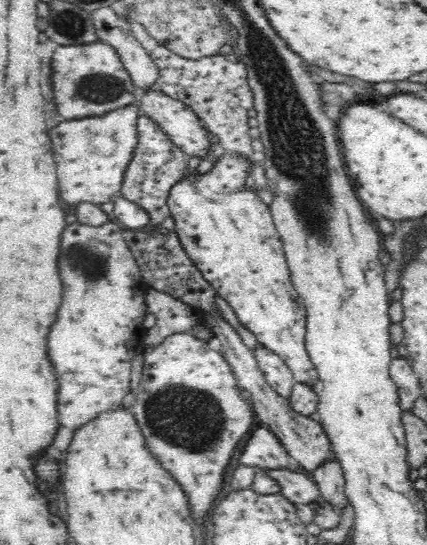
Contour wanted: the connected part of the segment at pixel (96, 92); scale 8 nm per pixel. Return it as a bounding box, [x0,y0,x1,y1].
[51,39,135,119]

